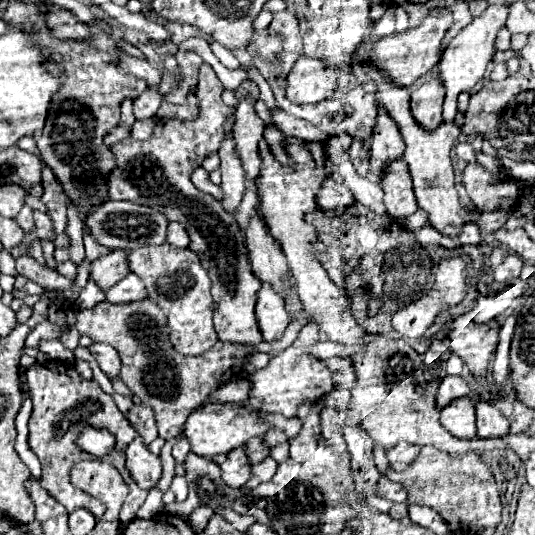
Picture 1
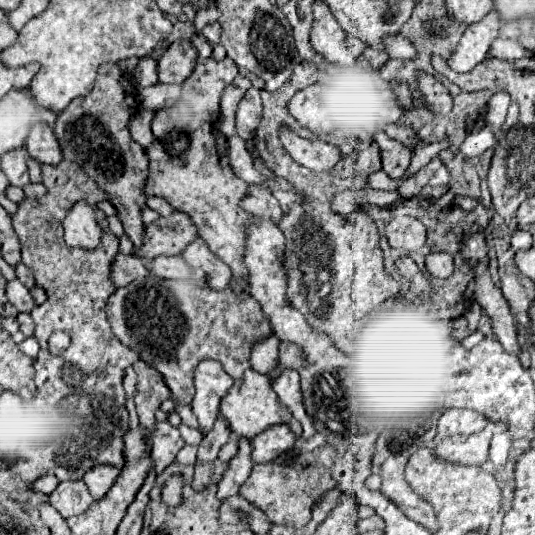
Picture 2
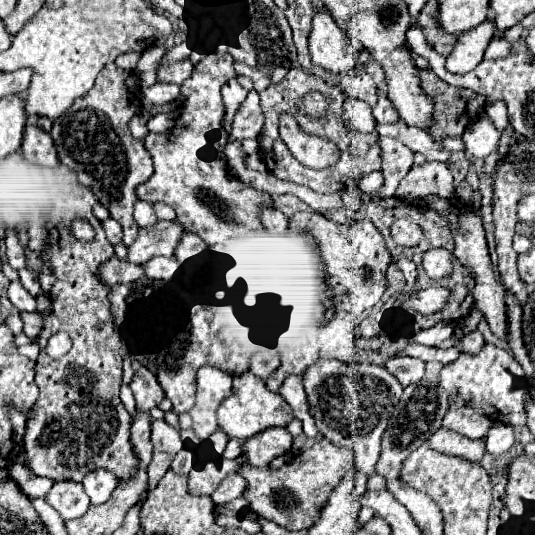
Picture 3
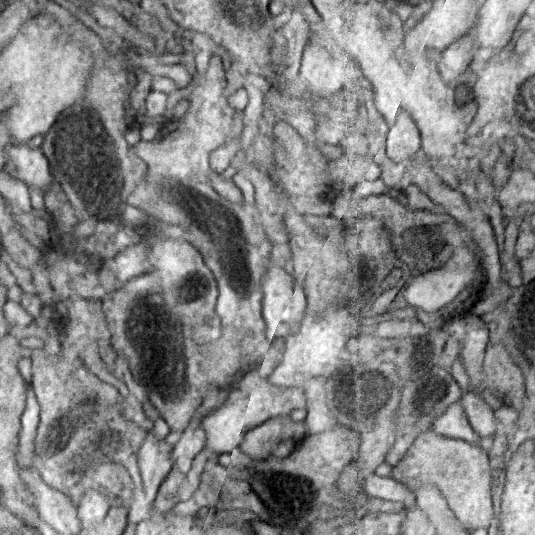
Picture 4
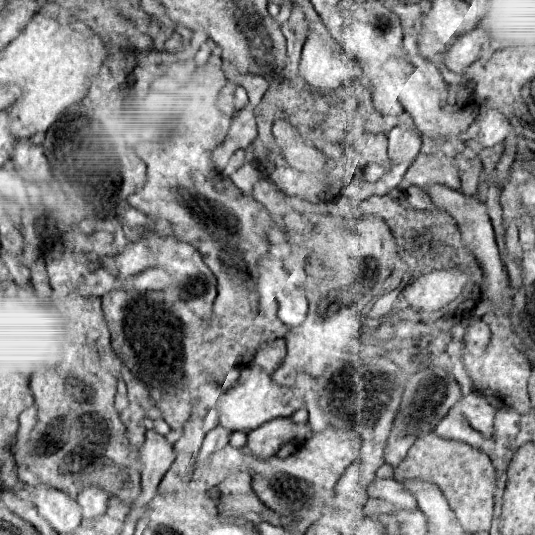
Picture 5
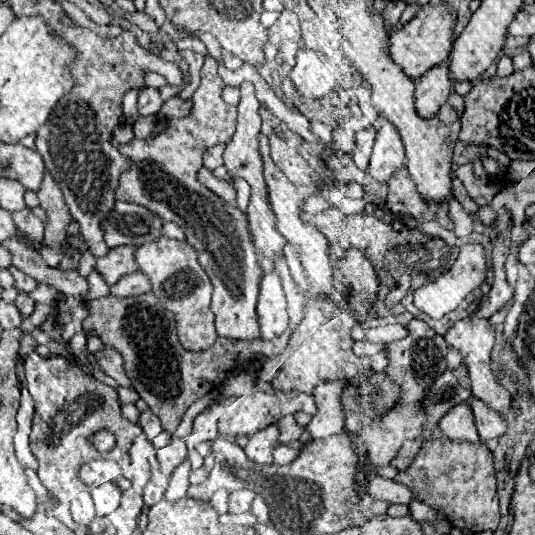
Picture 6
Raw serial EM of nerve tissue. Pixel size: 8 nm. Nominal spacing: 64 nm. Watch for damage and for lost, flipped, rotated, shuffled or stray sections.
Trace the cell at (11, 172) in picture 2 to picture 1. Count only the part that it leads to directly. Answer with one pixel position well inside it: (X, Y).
(9, 199)

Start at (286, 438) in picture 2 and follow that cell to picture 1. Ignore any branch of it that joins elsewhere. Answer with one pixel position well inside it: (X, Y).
(236, 471)

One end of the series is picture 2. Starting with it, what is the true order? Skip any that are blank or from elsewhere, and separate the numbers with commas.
2, 3, 5, 4, 6, 1

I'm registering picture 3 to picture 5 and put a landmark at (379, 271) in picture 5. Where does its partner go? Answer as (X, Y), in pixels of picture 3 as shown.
(373, 281)

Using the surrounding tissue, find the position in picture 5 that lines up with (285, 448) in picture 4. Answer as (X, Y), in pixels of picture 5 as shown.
(286, 449)

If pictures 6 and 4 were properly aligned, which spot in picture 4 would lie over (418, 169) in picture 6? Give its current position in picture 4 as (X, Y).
(434, 150)

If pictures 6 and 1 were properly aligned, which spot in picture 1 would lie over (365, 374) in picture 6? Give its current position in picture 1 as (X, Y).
(342, 391)

